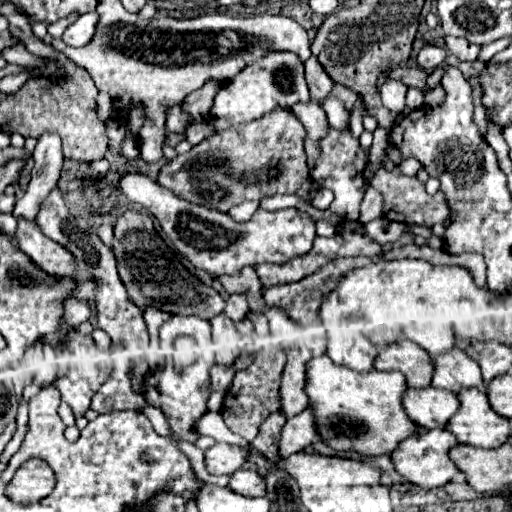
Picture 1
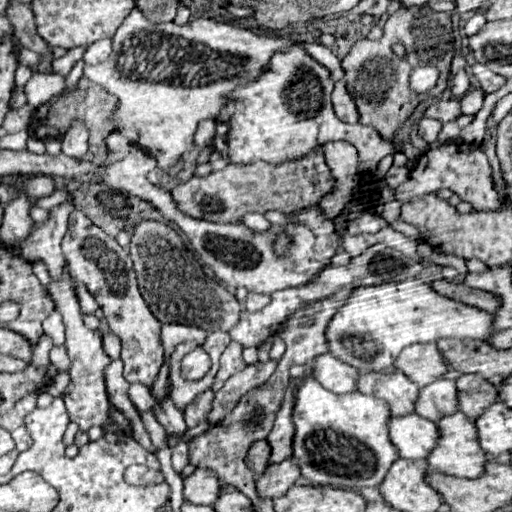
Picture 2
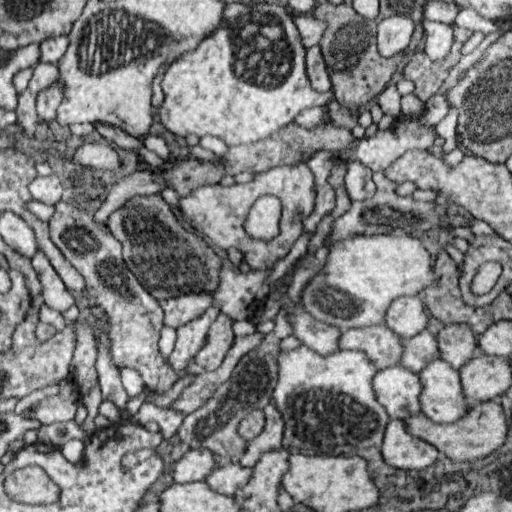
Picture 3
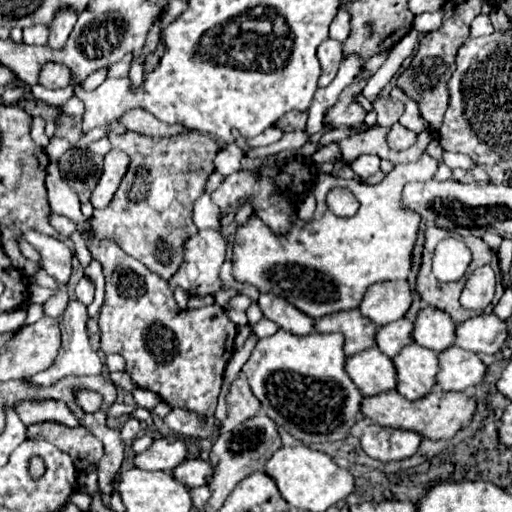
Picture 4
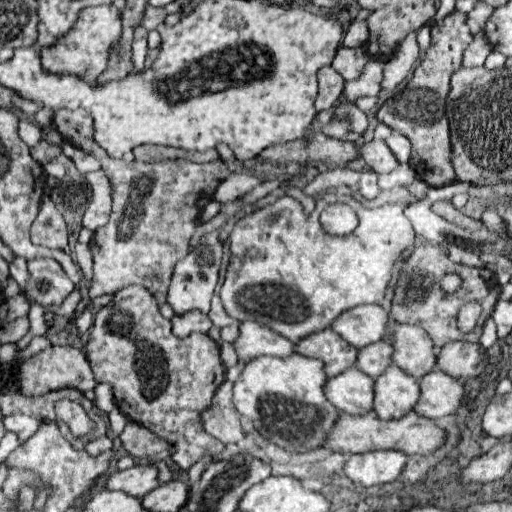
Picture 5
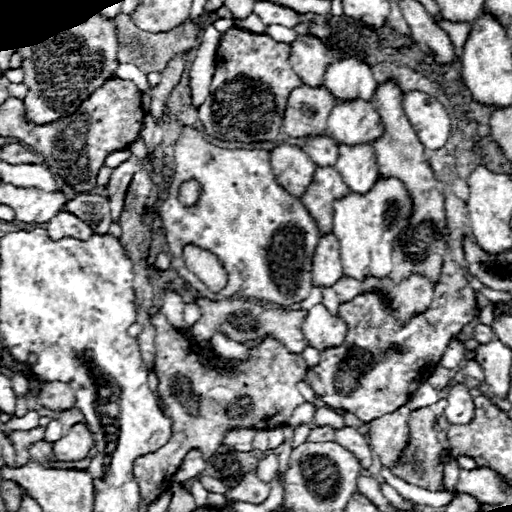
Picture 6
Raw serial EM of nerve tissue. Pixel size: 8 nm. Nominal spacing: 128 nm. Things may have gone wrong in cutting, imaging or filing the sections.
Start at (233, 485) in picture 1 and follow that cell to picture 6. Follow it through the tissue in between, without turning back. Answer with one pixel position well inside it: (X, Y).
(508, 327)

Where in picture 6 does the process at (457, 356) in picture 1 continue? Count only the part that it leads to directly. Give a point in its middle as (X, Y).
(323, 149)

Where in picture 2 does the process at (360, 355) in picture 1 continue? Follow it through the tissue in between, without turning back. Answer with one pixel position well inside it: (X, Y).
(336, 376)

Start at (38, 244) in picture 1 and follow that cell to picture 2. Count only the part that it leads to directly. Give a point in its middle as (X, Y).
(88, 405)

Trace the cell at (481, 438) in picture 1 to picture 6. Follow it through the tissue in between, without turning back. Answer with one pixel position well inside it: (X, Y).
(354, 122)

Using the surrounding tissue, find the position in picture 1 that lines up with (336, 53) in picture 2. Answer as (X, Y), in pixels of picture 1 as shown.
(307, 29)

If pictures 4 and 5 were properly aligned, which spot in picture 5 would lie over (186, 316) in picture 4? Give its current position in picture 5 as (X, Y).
(179, 339)

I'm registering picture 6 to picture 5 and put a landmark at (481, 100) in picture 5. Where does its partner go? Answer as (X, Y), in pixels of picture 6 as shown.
(49, 80)

